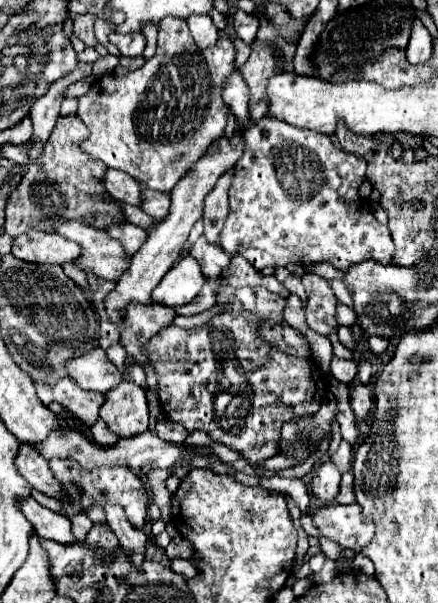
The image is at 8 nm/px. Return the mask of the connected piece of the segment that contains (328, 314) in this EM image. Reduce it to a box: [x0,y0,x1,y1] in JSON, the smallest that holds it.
[302,273,338,337]

